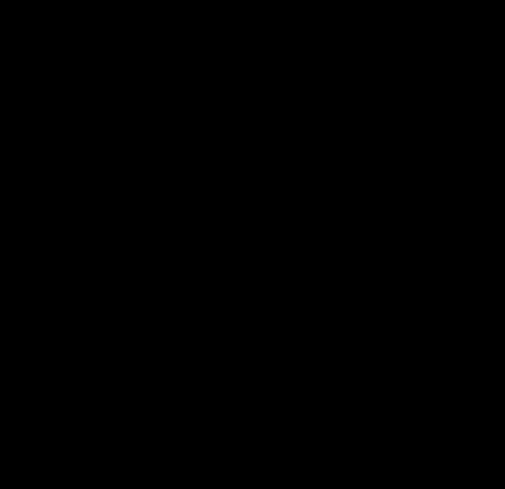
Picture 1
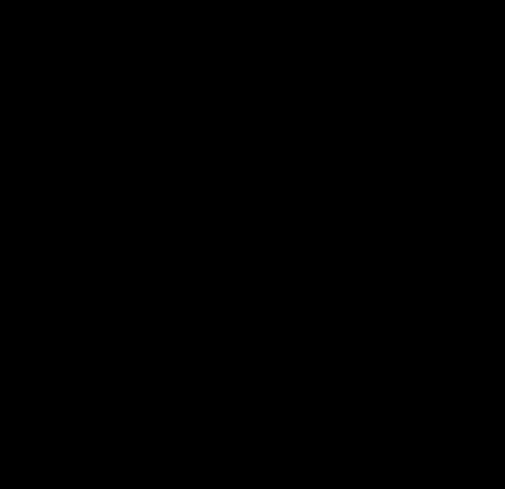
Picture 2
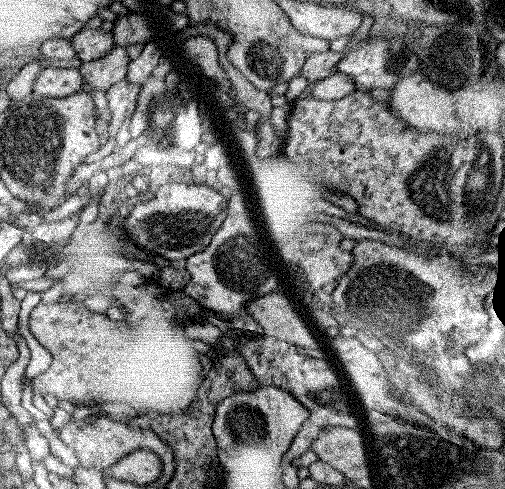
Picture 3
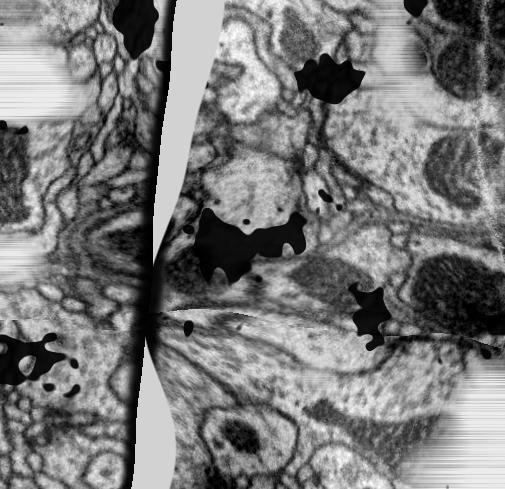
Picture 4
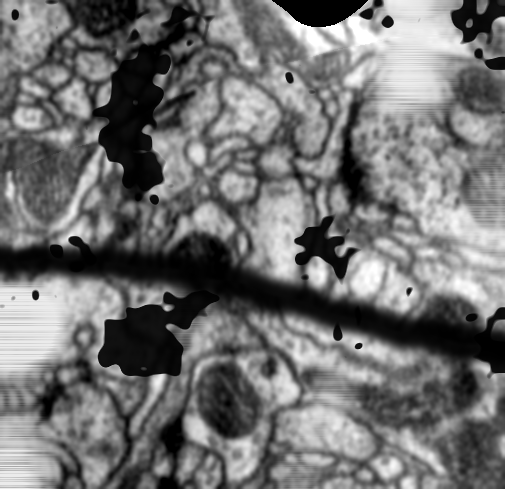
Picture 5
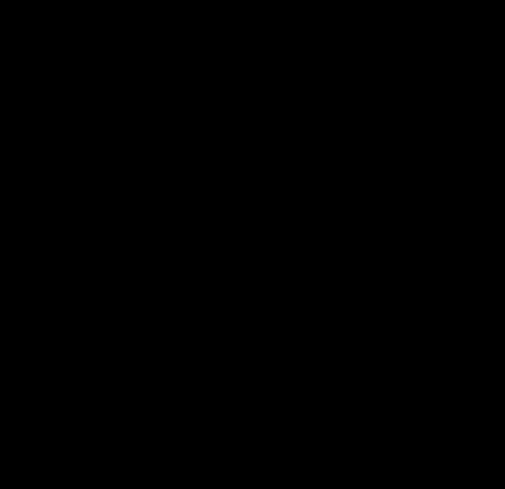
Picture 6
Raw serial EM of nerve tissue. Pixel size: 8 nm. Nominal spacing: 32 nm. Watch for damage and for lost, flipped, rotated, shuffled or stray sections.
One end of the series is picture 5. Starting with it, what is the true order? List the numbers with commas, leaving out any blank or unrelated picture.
5, 3, 4

